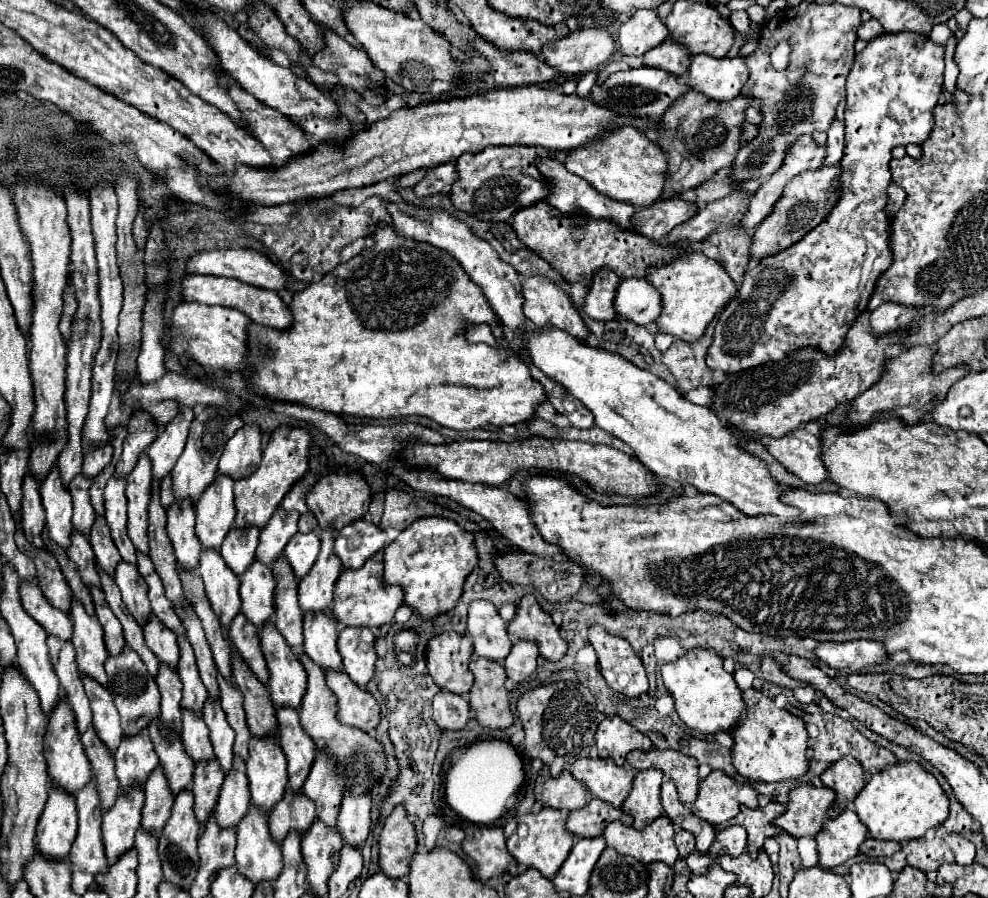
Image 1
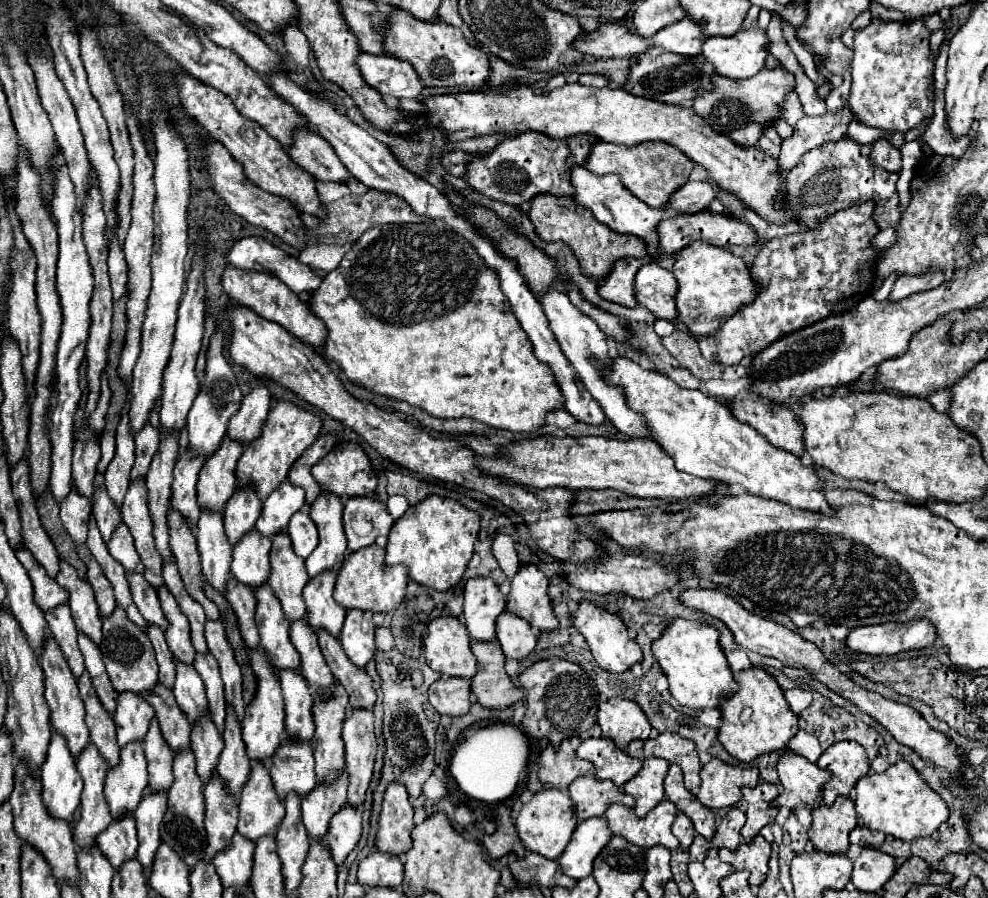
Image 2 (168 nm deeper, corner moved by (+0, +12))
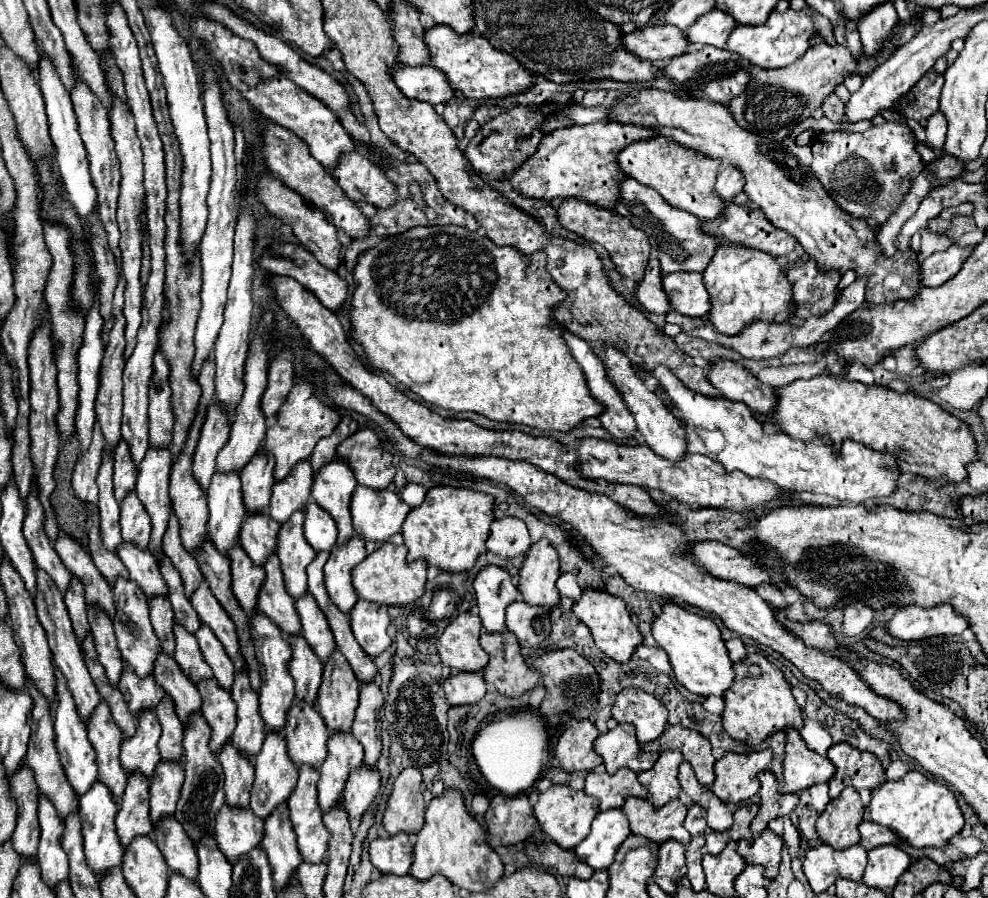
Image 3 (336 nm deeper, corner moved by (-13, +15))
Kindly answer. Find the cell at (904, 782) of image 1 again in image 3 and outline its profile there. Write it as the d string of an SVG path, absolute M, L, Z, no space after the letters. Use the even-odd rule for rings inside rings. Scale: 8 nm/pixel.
M909 771L899 781L887 781L875 787L871 795L871 821L885 825L891 831L897 831L897 835L901 835L901 839L905 839L913 847L945 847L949 839L961 833L965 825L953 791L943 783L927 779L919 771Z

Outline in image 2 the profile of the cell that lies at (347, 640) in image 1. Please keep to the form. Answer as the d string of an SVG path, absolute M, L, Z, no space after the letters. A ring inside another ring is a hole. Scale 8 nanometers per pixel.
M348 610L344 628L340 634L340 644L350 658L350 662L358 668L364 668L374 656L373 613L362 610Z

